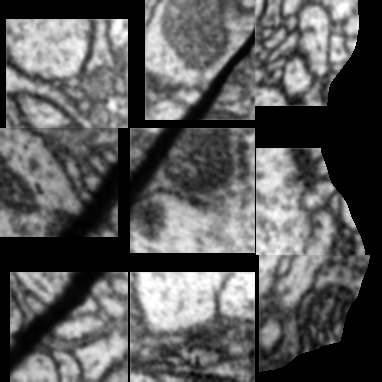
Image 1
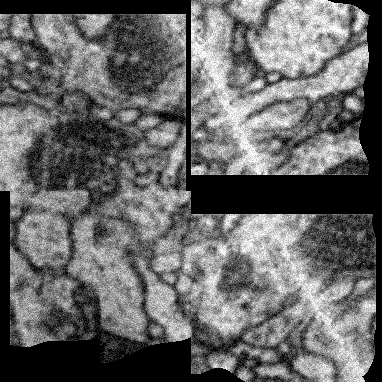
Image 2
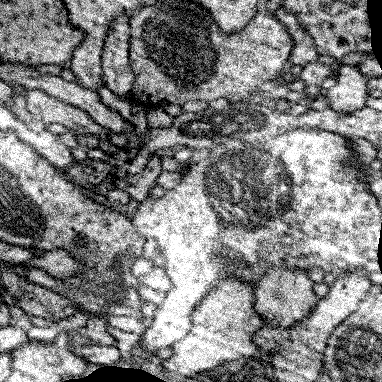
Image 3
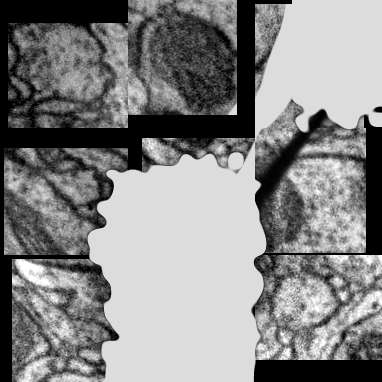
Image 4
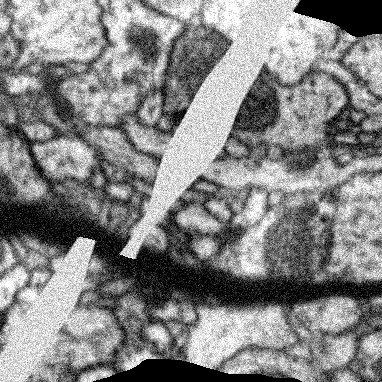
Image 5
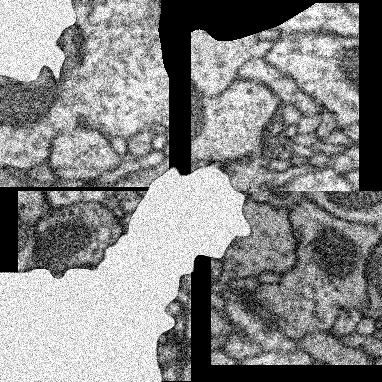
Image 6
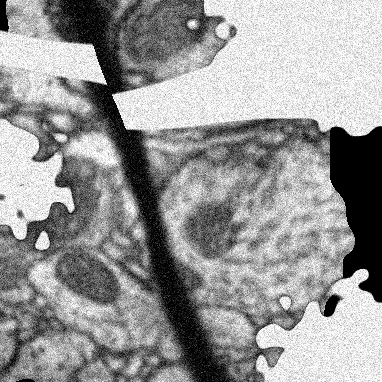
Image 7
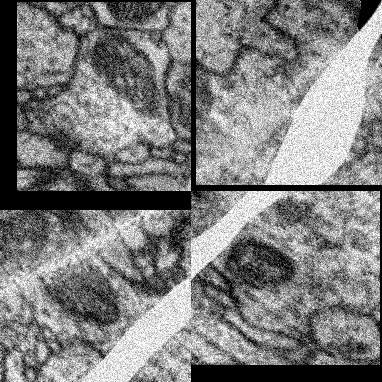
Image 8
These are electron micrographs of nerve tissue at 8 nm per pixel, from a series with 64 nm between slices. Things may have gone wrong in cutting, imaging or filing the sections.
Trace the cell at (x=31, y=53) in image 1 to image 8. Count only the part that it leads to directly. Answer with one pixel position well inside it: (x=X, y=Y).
(x=30, y=52)

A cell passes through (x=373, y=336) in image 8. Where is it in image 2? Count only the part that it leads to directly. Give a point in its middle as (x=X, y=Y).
(x=43, y=237)

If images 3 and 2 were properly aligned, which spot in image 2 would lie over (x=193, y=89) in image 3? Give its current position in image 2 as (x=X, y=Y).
(x=132, y=101)

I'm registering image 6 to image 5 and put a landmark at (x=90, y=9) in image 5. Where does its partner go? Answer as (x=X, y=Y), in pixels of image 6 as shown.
(x=281, y=224)

